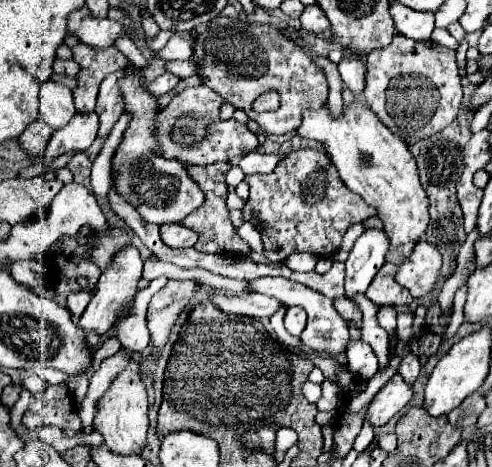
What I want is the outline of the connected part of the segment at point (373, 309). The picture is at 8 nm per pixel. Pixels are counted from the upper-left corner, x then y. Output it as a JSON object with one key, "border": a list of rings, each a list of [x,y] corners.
{"border":[[[359,294],[355,296],[353,300],[361,312],[363,312],[363,338],[365,342],[373,348],[373,352],[377,354],[377,360],[379,360],[379,370],[385,370],[387,364],[389,364],[389,336],[387,332],[379,326],[377,322],[377,314],[379,314],[379,306],[377,304],[371,304],[365,294]]]}

